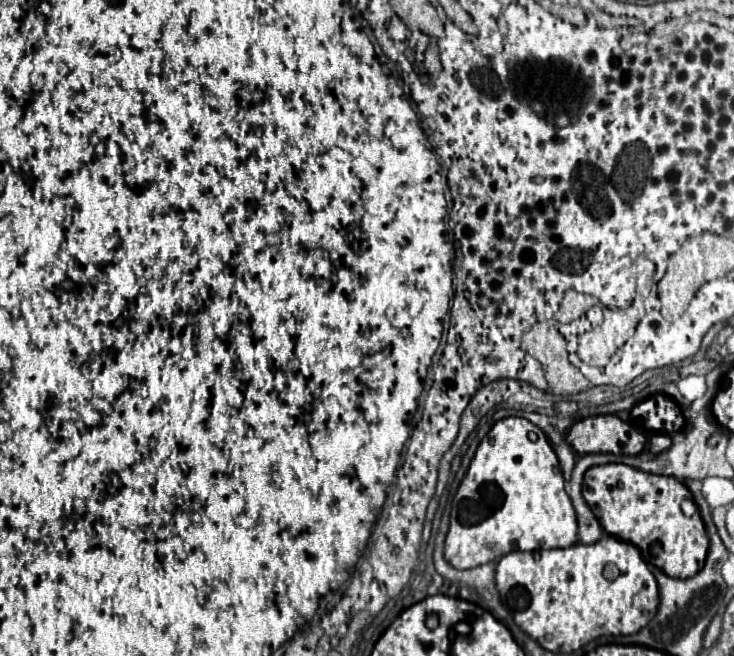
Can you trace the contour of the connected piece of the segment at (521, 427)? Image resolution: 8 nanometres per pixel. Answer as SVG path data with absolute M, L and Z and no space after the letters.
M509 416L499 420L481 440L469 470L451 502L451 524L445 538L445 560L459 568L475 568L499 560L513 550L569 548L577 540L577 520L571 500L565 492L565 480L559 460L547 442L547 436L529 420Z

